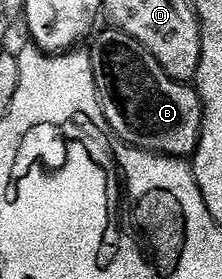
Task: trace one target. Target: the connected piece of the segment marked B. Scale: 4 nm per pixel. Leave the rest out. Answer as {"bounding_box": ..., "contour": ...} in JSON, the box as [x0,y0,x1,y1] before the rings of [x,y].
{"bounding_box":[88,26,202,157],"contour":[[[113,26],[107,29],[93,37],[94,45],[89,45],[88,51],[102,113],[111,132],[119,140],[145,152],[193,157],[202,137],[202,100],[197,87],[173,80],[132,34],[124,34]]]}

